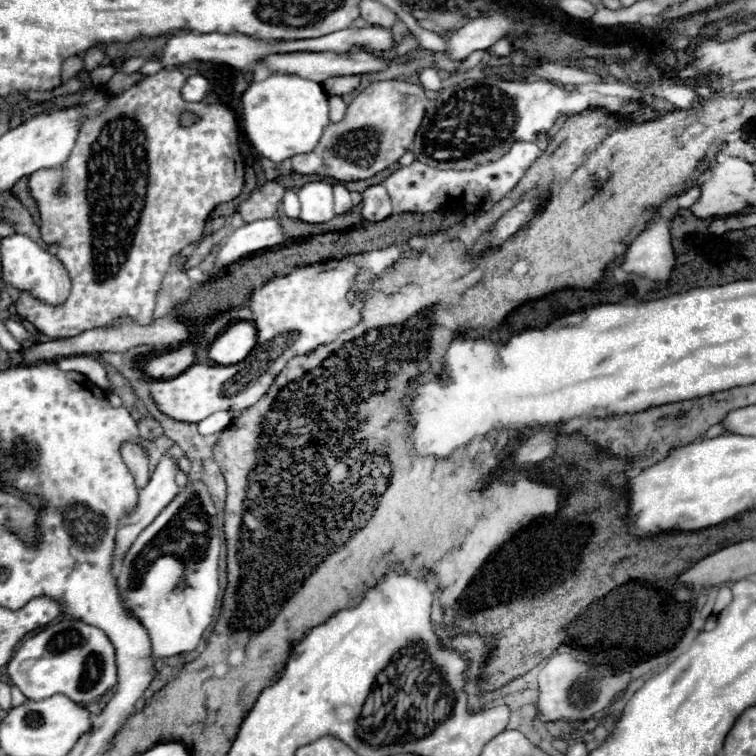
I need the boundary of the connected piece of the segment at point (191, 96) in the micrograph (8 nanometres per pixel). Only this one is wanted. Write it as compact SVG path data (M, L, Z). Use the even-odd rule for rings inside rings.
M201 74L192 75L186 79L184 87L182 87L182 97L186 101L202 101L202 97L210 90L209 81Z

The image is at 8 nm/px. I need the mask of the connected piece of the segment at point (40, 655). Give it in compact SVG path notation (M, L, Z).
M62 619L30 635L8 663L10 681L32 699L64 693L76 703L90 703L116 685L116 653L104 631L78 619Z

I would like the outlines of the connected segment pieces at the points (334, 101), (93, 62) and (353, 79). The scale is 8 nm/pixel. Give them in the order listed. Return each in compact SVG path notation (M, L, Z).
M328 97L328 105L330 105L330 121L340 121L346 113L346 103L342 101L342 97Z
M92 47L84 53L84 69L90 73L94 71L96 67L100 67L104 61L104 51L100 47Z
M348 75L348 77L330 77L330 79L326 79L322 85L324 85L324 91L326 91L328 95L346 95L346 93L350 93L358 83L360 83L360 77L358 77L358 75Z

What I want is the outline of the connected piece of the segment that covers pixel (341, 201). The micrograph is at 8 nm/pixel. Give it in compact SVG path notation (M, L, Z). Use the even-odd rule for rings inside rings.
M336 183L336 185L334 185L334 211L336 211L336 215L344 215L344 213L348 213L350 209L352 209L350 191L348 191L344 185Z

